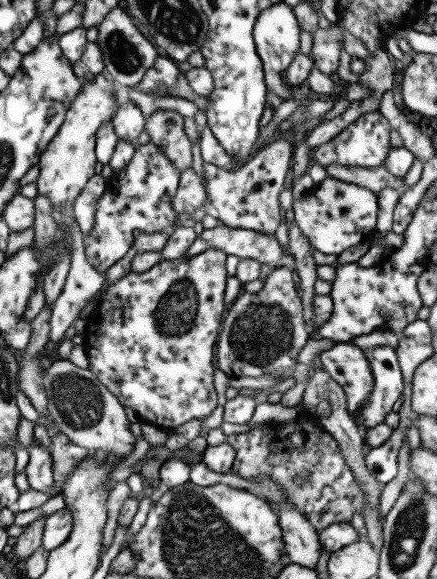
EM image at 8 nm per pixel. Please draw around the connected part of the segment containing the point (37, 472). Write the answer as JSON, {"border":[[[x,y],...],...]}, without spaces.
{"border":[[[31,444],[28,448],[28,461],[24,467],[24,474],[31,489],[50,494],[53,483],[50,453]]]}

